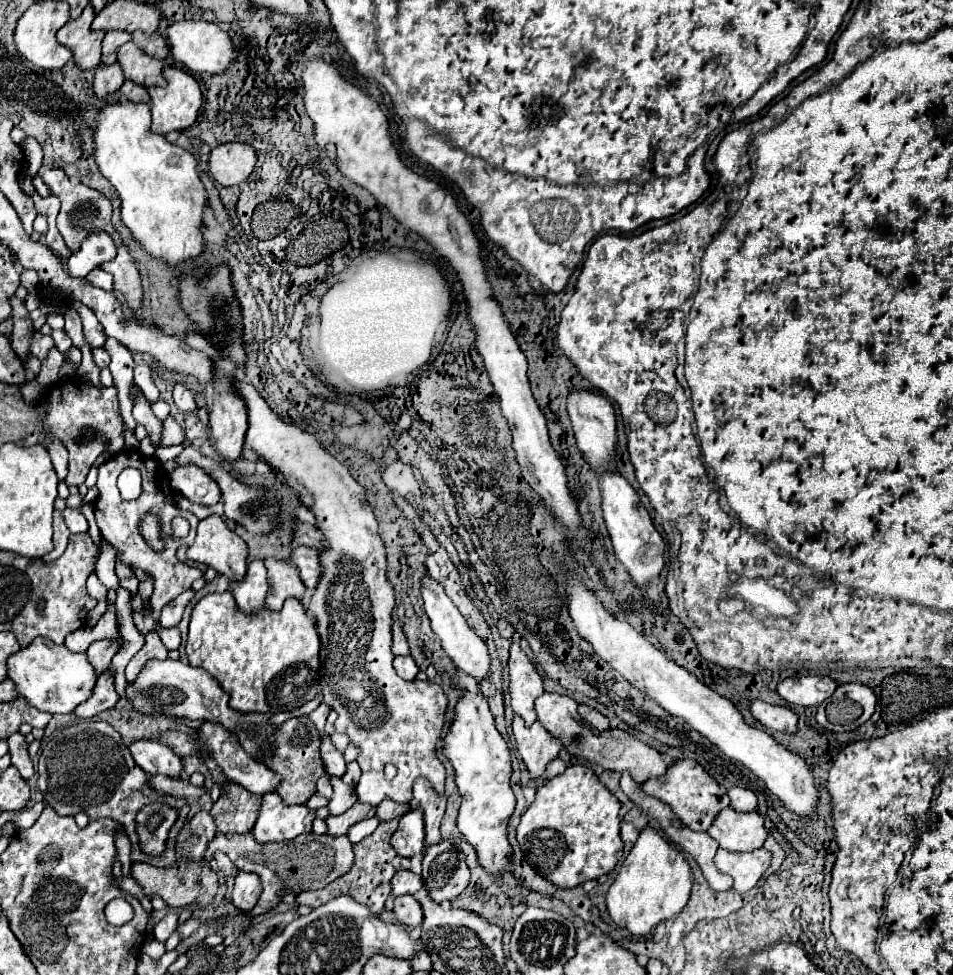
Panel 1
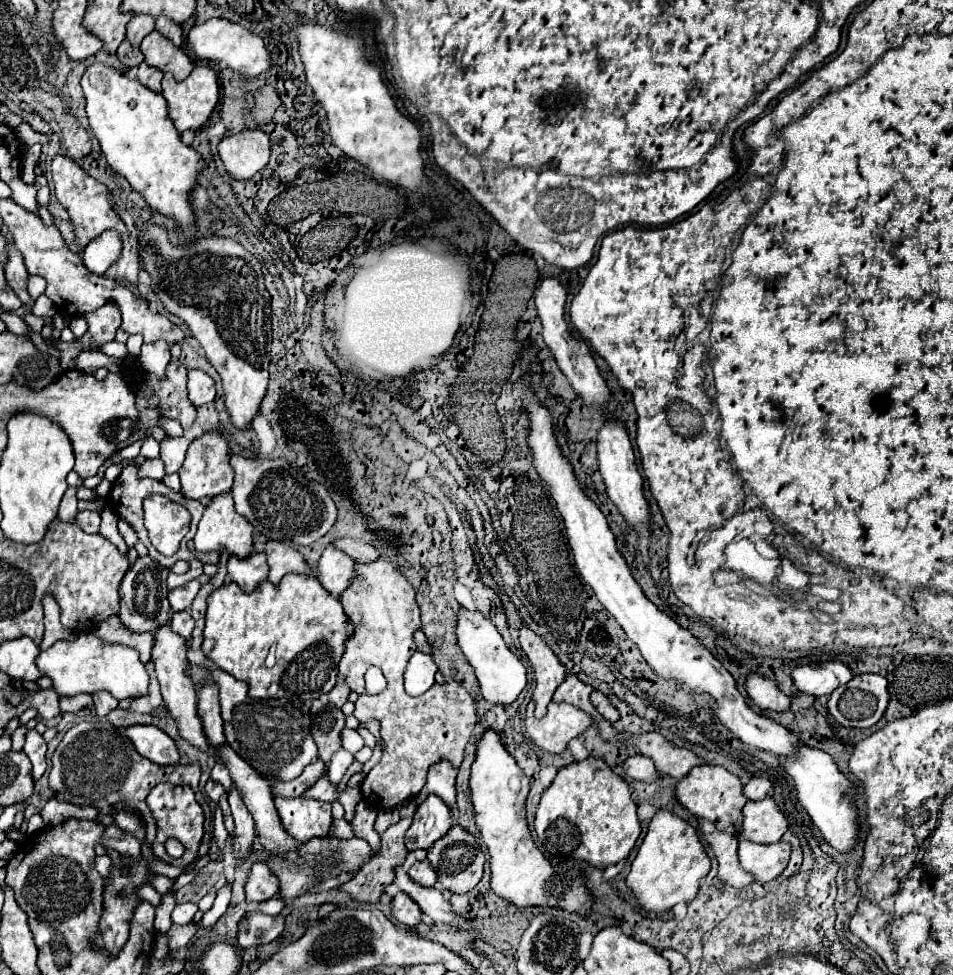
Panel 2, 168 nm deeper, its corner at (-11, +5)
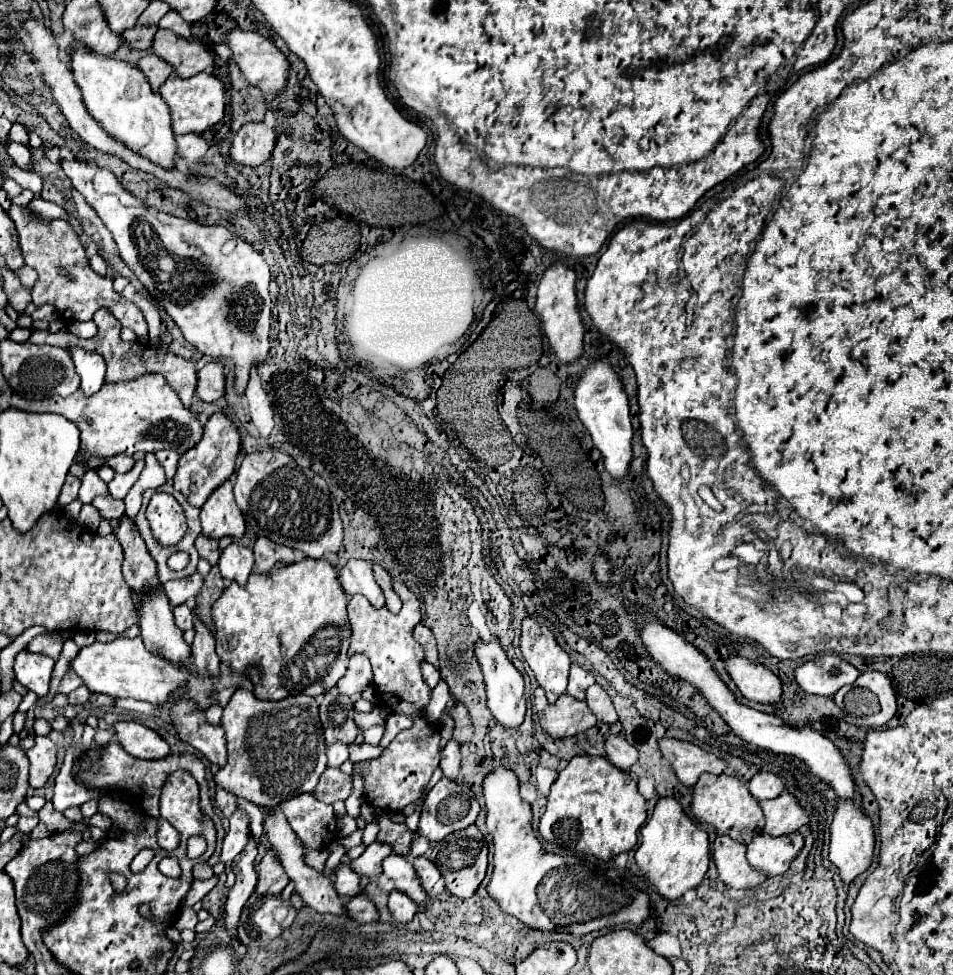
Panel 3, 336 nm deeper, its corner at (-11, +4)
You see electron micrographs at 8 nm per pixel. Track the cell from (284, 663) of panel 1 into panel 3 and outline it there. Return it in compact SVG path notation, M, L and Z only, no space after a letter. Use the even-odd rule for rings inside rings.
M305 558L291 566L275 568L269 574L251 574L245 586L231 582L231 586L225 588L225 592L213 604L211 612L219 660L227 662L235 674L249 674L253 694L259 700L283 700L295 694L317 698L345 676L351 636L347 598L337 582L335 568L327 560Z

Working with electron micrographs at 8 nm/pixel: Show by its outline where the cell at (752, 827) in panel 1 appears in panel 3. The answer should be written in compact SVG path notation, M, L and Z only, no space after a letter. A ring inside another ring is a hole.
M783 792L773 800L761 800L759 806L765 814L763 834L769 836L785 836L797 832L803 824L809 822L807 812L797 804L797 800L789 792Z

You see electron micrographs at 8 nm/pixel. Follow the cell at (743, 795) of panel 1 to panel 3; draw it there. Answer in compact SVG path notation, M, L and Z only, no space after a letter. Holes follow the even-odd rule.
M759 772L749 780L749 792L757 798L757 800L765 800L765 798L777 798L785 786L783 780L771 772Z

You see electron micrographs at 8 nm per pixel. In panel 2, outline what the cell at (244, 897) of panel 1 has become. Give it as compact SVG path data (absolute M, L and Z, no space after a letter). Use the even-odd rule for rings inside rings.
M255 863L245 889L247 889L247 901L261 903L271 899L279 891L279 879L269 869L267 863Z

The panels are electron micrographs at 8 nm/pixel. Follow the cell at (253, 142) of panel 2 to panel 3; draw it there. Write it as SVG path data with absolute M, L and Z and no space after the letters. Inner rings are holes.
M265 122L243 124L233 136L229 158L243 166L261 166L269 160L275 146L275 130Z

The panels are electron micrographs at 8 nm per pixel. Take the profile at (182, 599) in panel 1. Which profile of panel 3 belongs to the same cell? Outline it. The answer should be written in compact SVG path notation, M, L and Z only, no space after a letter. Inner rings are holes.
M195 572L191 578L171 580L171 582L163 584L163 592L167 594L173 608L195 598L201 592L201 588L203 588L203 576L199 572Z

